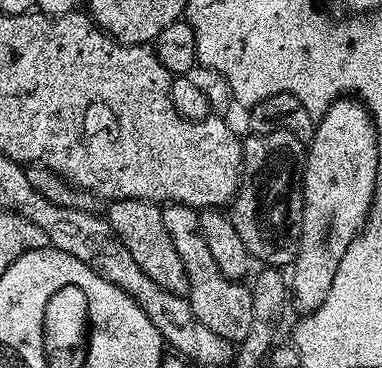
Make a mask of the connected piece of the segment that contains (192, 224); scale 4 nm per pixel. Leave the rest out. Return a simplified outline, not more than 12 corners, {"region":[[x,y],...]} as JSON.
{"region":[[165,204],[162,223],[190,278],[198,322],[239,345],[254,322],[251,287],[218,270],[200,212]]}

